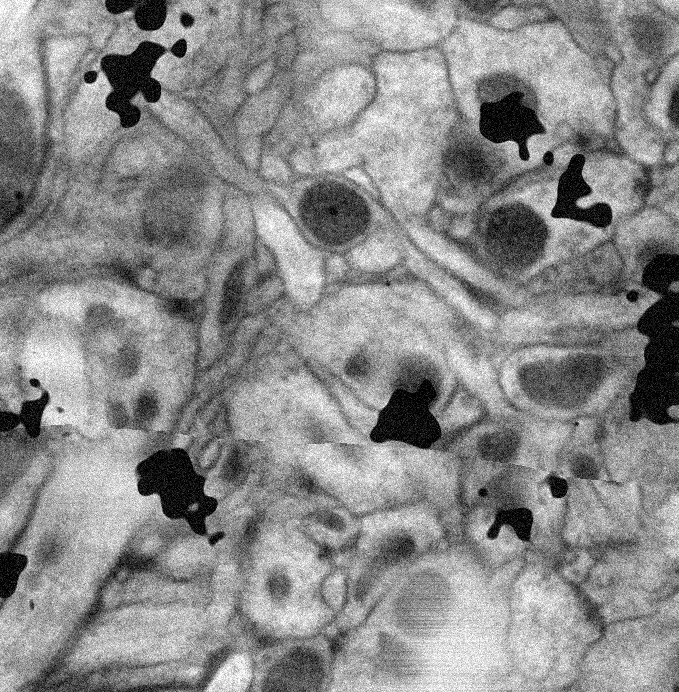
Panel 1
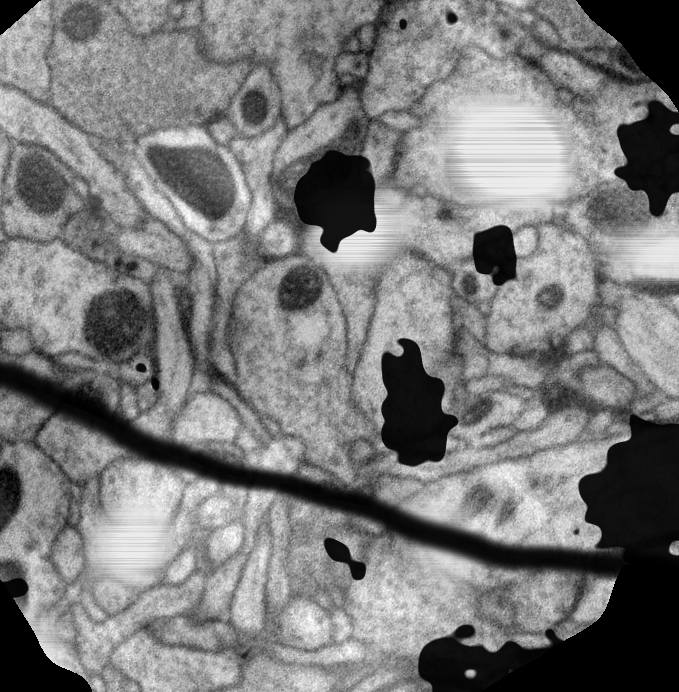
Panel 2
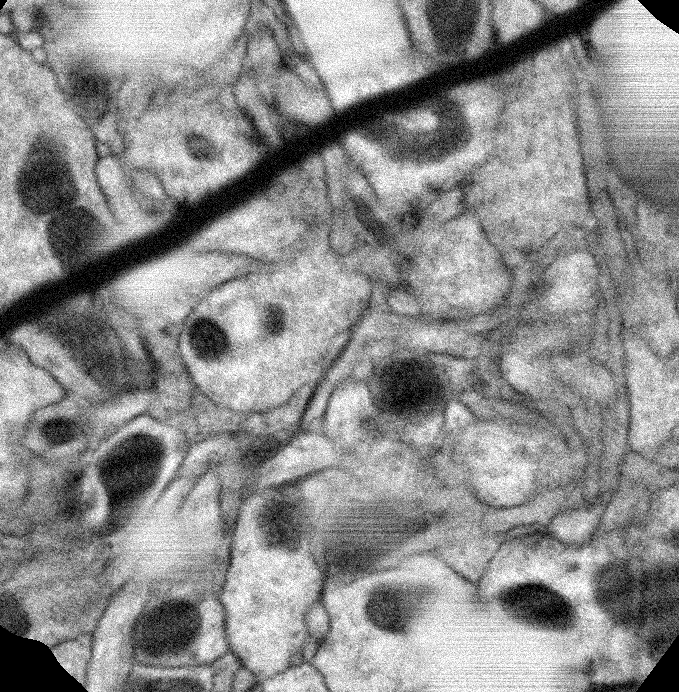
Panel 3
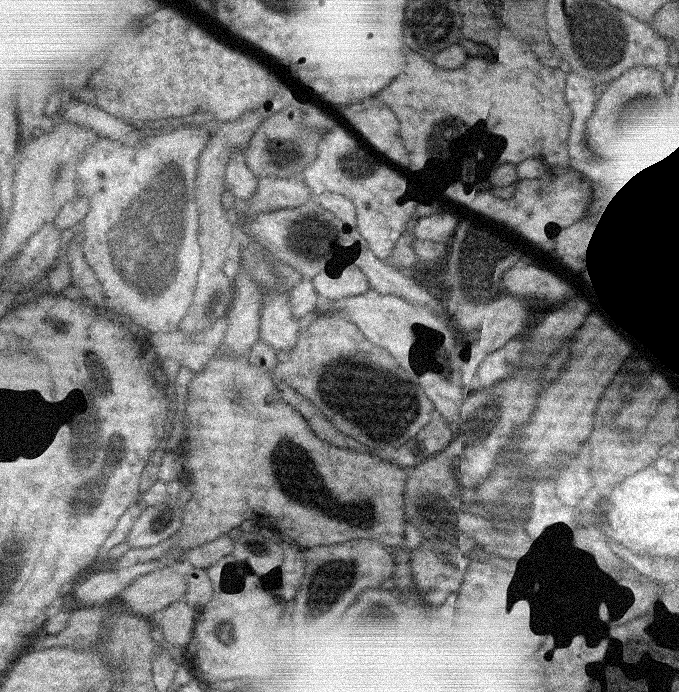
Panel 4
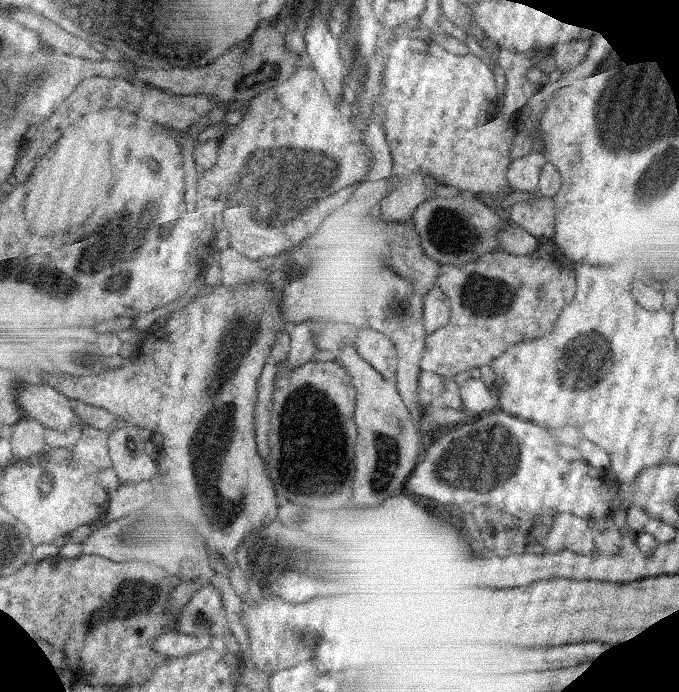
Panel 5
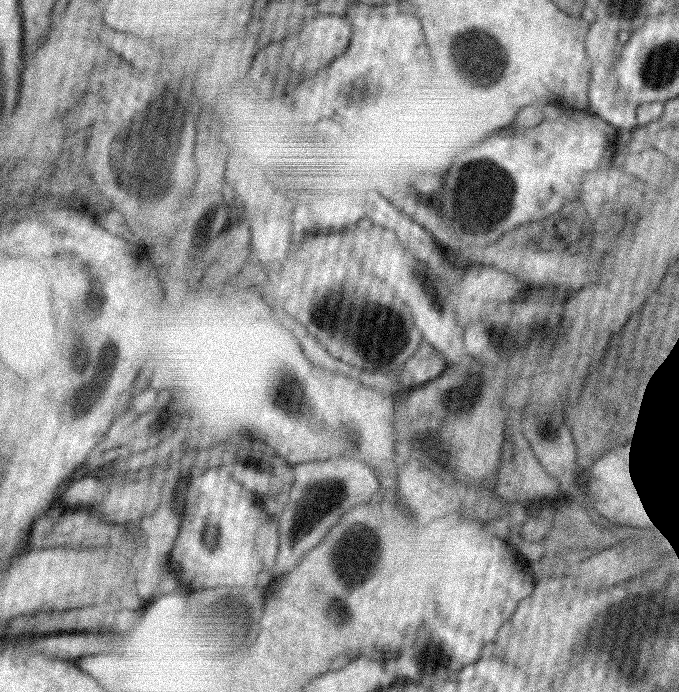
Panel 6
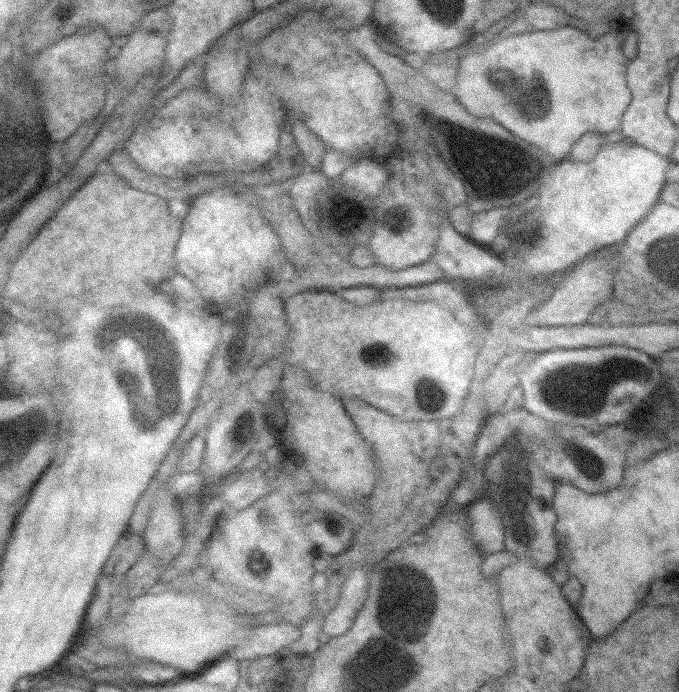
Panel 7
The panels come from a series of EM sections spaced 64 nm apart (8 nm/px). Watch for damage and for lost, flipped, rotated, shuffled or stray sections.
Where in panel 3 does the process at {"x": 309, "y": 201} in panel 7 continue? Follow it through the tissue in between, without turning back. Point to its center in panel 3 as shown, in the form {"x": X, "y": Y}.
{"x": 459, "y": 371}

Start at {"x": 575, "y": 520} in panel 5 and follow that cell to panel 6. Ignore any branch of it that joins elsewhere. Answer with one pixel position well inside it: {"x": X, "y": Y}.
{"x": 613, "y": 200}

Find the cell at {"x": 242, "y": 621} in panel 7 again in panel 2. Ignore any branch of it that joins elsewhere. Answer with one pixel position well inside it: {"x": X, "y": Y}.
{"x": 673, "y": 356}

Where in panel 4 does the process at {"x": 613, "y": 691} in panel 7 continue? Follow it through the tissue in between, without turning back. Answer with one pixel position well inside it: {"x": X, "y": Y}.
{"x": 614, "y": 688}

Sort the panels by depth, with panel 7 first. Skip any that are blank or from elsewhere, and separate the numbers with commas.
7, 3, 2, 1, 6, 4, 5

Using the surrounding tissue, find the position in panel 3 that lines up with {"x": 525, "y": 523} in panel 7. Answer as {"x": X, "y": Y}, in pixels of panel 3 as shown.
{"x": 45, "y": 331}

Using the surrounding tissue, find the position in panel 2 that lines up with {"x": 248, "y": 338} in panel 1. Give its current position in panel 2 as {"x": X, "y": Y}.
{"x": 364, "y": 466}

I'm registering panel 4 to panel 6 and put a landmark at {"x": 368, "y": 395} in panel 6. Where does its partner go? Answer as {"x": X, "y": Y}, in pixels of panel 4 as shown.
{"x": 379, "y": 471}

